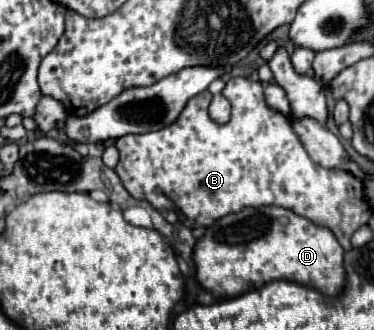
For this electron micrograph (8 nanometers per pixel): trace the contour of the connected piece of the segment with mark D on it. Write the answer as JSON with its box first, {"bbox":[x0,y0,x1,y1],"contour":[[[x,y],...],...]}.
{"bbox":[194,206,346,298],"contour":[[[264,206],[264,208],[244,208],[236,214],[228,214],[216,220],[214,226],[206,230],[206,234],[198,240],[194,248],[194,262],[196,262],[196,278],[198,282],[210,290],[216,298],[236,298],[244,292],[256,290],[262,284],[274,280],[290,280],[308,288],[314,288],[326,296],[338,296],[346,284],[346,270],[344,270],[344,250],[334,238],[332,230],[326,226],[316,226],[308,218],[294,214],[292,210],[278,208],[278,206]]]}

